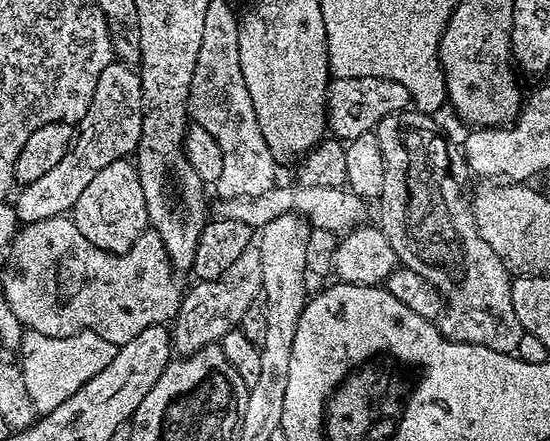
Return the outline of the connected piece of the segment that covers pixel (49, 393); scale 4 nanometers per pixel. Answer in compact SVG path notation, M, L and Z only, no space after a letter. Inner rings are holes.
M23 330L20 366L36 411L45 413L56 409L56 405L64 405L72 393L92 381L92 377L112 361L115 350L115 344L104 341L104 337L91 331L81 331L72 337L44 337L44 333Z

